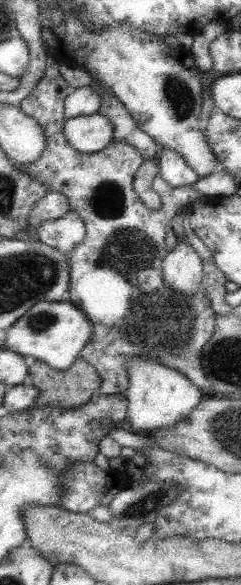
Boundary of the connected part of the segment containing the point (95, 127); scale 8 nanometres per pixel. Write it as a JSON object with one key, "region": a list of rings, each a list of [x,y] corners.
{"region":[[[100,114],[68,118],[64,122],[64,140],[82,154],[96,154],[114,142],[112,122]]]}

